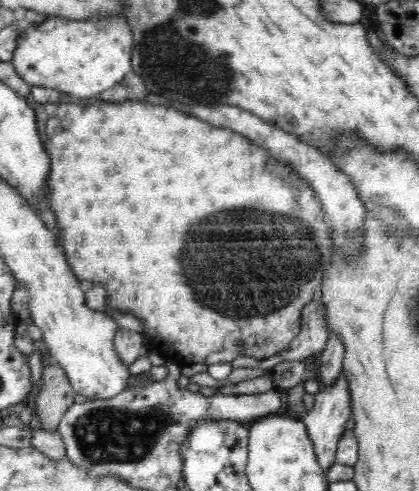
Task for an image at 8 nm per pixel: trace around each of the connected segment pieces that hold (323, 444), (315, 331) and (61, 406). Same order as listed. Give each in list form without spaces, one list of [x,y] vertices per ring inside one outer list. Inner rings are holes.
[[[343,372],[332,386],[317,387],[314,403],[314,408],[310,412],[308,411],[303,419],[315,450],[315,458],[318,459],[319,468],[325,475],[326,472],[329,472],[330,466],[336,463],[337,444],[339,438],[346,431],[346,422],[352,415],[349,386],[347,386]]]
[[[316,298],[310,301],[301,312],[300,332],[286,350],[262,360],[246,357],[243,354],[231,362],[232,367],[234,369],[238,367],[262,368],[270,372],[271,368],[279,362],[300,361],[319,355],[329,339],[325,316],[325,307],[322,307],[321,300]]]
[[[49,356],[43,364],[42,385],[32,398],[32,405],[36,407],[34,424],[39,430],[54,432],[74,403],[76,392],[58,361]]]

